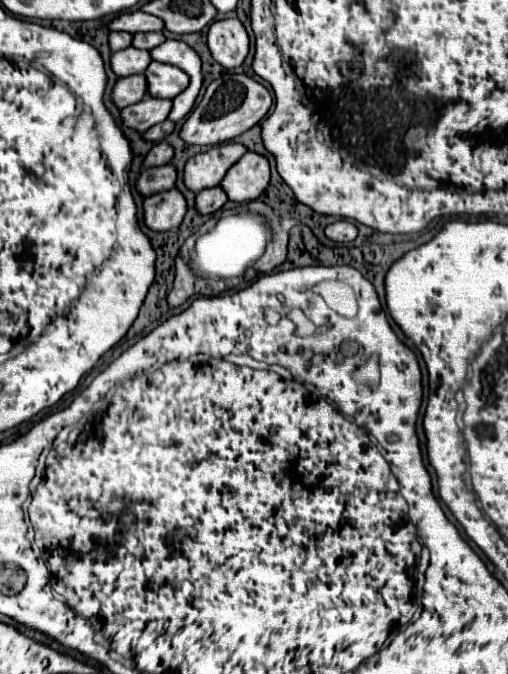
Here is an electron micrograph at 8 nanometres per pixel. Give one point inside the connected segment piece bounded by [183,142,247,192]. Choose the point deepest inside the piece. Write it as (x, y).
(205, 170)

